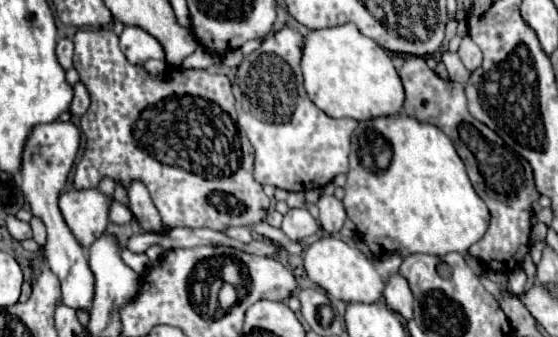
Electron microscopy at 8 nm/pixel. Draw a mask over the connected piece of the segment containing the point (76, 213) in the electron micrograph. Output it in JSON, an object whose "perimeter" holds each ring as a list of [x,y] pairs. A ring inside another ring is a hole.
{"perimeter":[[[71,188],[59,196],[61,214],[83,248],[89,248],[105,232],[111,204],[113,196],[105,196],[97,188]]]}

